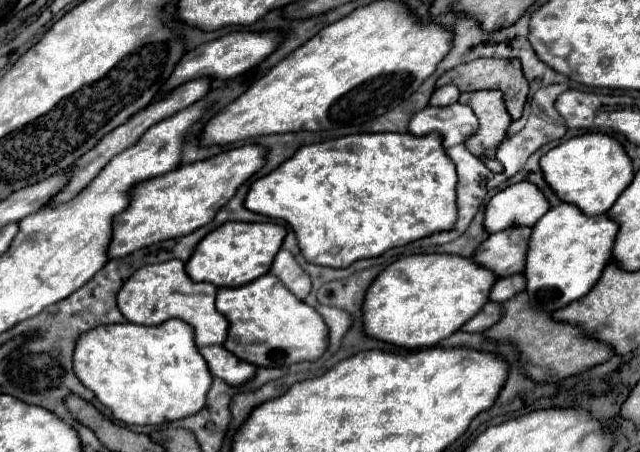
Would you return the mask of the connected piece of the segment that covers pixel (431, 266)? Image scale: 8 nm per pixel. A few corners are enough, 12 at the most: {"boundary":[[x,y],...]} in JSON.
{"boundary":[[458,255],[388,265],[364,333],[434,347],[486,303],[496,277]]}

